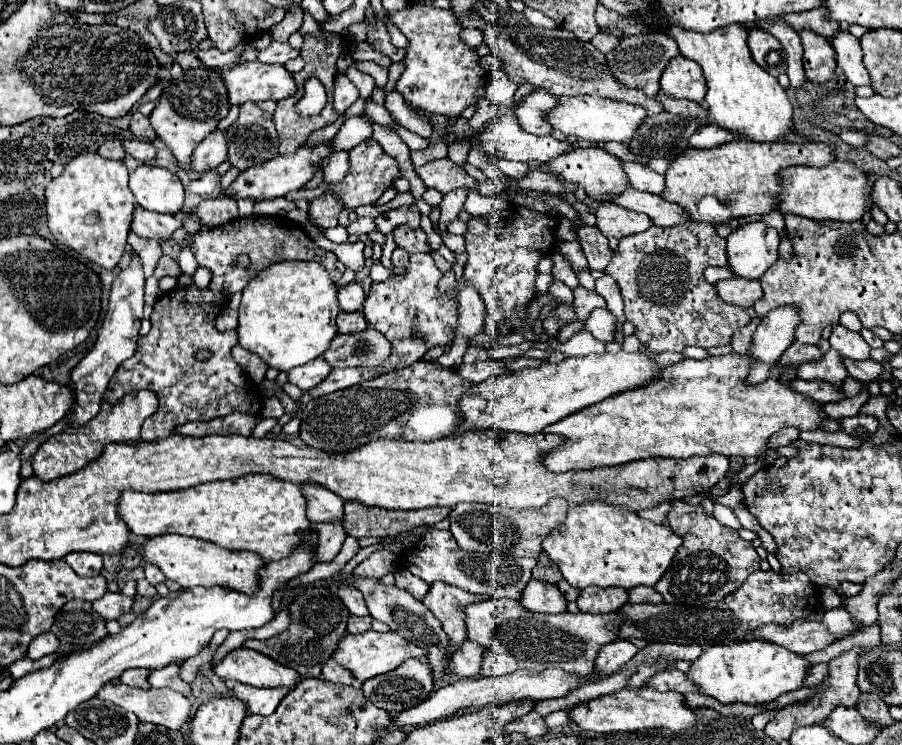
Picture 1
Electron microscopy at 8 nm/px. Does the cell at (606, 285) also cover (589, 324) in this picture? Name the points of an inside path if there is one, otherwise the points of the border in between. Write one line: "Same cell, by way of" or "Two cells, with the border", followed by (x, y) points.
Two cells, with the border (606, 307), (616, 317), (617, 321), (617, 329), (614, 340)

